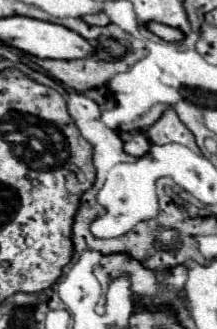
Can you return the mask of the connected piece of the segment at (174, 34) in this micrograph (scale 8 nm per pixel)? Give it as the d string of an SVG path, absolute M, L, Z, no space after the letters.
M149 23L147 25L149 27L149 31L153 31L155 35L159 35L161 39L165 39L165 41L175 41L175 43L179 43L179 41L183 41L183 33L179 31L179 29L173 29L173 27L167 27L167 25L161 25L161 23Z

